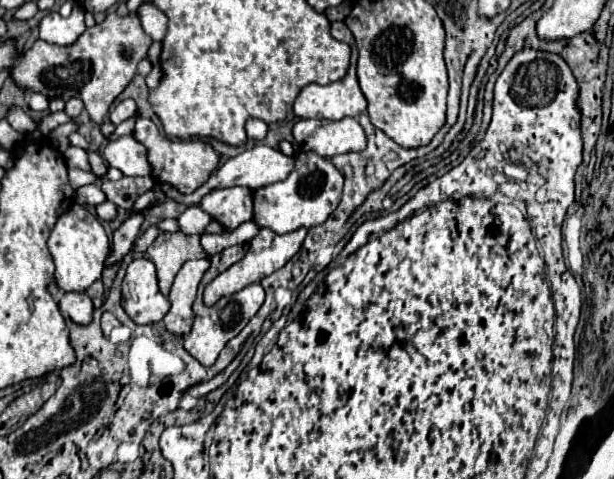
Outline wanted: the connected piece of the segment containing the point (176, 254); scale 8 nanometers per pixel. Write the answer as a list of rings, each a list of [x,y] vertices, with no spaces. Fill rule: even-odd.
[[[181,231],[161,233],[147,249],[147,257],[157,267],[159,289],[163,295],[169,295],[171,283],[173,283],[177,271],[183,267],[183,263],[187,263],[191,259],[207,257],[199,239],[201,239],[201,235],[185,235]]]

